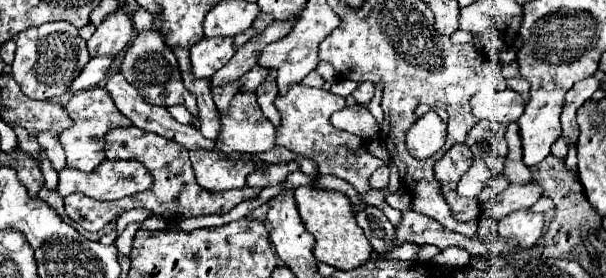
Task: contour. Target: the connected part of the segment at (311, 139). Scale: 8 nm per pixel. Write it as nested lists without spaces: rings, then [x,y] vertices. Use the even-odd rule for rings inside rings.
[[[292,85],[284,97],[276,97],[276,109],[282,115],[282,125],[278,127],[278,137],[276,143],[284,145],[286,149],[308,157],[316,163],[320,175],[336,175],[346,181],[350,181],[360,193],[370,191],[370,177],[372,173],[384,165],[382,159],[374,157],[368,149],[366,143],[350,135],[346,131],[338,131],[330,123],[330,115],[334,111],[340,111],[346,107],[344,97],[338,97],[326,89],[312,89],[304,85]]]

